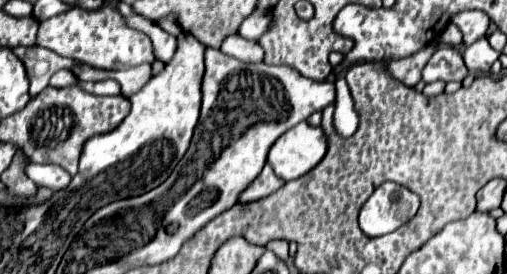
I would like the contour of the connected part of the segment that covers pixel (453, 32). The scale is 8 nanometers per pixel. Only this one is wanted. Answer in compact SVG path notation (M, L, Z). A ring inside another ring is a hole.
M449 23L438 37L440 42L456 46L462 43L462 33L453 23Z

